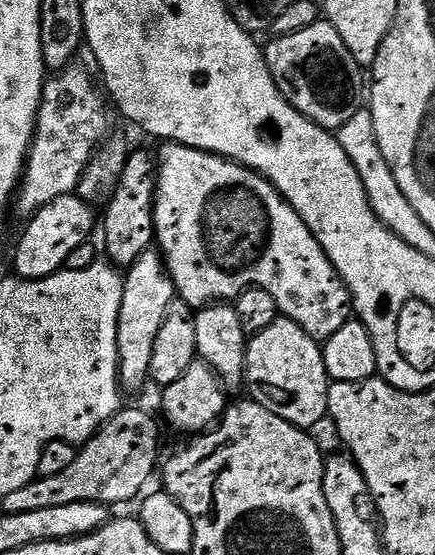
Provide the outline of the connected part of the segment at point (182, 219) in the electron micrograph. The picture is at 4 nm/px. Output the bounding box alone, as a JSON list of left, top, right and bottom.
[154,142,352,341]

